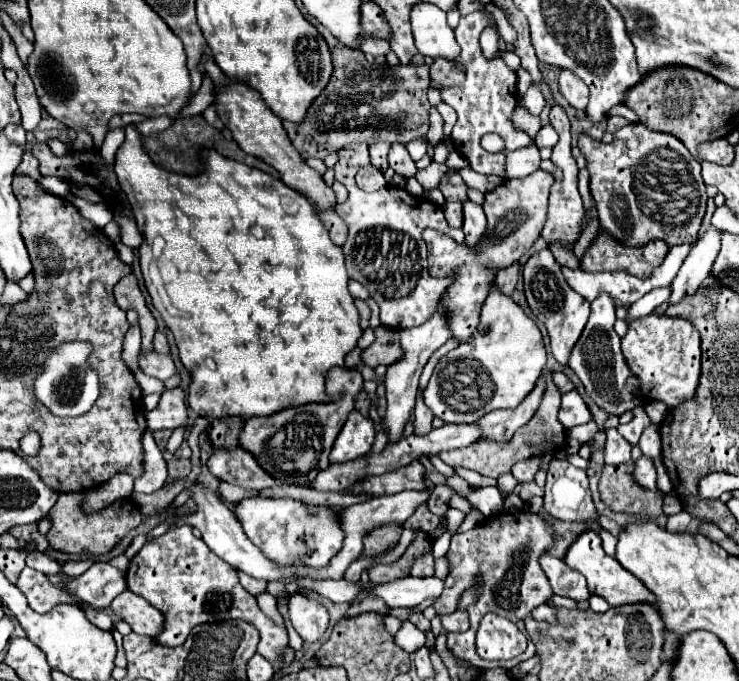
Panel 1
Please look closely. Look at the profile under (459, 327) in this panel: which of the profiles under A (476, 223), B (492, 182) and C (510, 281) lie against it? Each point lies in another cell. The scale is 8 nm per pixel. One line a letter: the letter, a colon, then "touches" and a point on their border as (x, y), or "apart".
A: touches (484, 231)
B: touches (494, 188)
C: touches (503, 267)

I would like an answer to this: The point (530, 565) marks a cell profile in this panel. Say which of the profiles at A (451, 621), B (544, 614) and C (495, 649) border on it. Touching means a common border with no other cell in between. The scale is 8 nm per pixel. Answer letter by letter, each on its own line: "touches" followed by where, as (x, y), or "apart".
A: touches (465, 630)
B: touches (538, 605)
C: touches (478, 627)

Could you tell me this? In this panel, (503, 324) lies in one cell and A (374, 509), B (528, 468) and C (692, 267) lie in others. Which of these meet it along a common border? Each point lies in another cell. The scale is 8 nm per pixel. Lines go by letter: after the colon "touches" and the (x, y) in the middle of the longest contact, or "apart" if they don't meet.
A: apart
B: apart
C: apart

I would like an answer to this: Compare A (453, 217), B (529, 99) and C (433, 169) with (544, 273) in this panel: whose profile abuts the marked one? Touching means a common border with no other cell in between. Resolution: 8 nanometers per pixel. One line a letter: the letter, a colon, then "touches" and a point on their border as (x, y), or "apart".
A: apart
B: apart
C: apart

